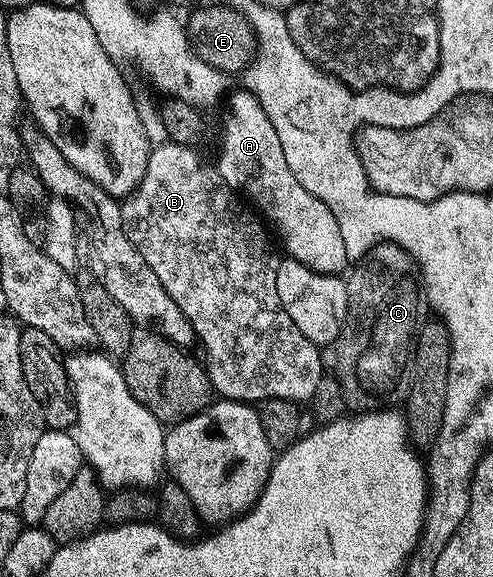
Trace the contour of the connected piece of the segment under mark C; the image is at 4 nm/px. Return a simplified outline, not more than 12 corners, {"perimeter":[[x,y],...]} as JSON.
{"perimeter":[[372,248],[322,349],[352,413],[409,394],[429,316],[419,264]]}

